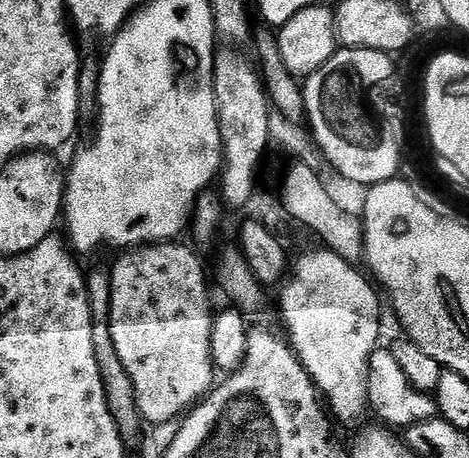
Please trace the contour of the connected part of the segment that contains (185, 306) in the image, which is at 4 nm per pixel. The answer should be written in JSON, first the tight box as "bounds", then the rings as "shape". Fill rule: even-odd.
{"bounds":[110,241,216,424],"shape":[[[178,241],[139,245],[127,250],[110,271],[112,305],[110,328],[116,353],[132,377],[136,405],[147,424],[168,423],[185,416],[215,386],[216,368],[212,357],[215,312],[210,312],[210,291],[206,288],[206,271],[202,263]]]}

